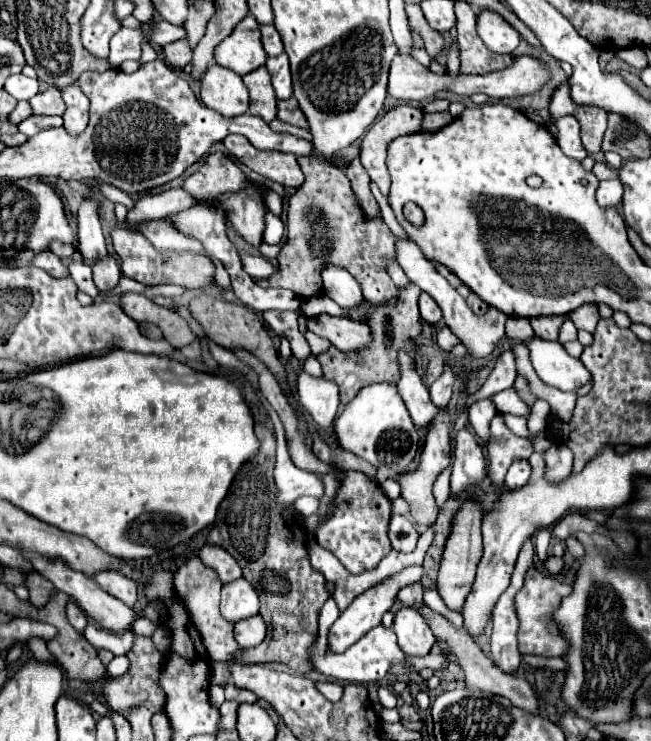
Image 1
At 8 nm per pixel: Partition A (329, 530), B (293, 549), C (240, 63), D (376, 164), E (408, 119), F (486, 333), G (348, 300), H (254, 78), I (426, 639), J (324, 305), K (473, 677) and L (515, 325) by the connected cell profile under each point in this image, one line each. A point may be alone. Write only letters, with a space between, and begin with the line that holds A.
A
B
C
D E
F
G
H
I
J
K
L

